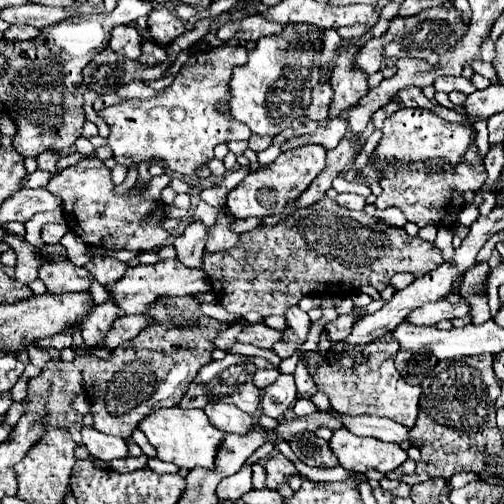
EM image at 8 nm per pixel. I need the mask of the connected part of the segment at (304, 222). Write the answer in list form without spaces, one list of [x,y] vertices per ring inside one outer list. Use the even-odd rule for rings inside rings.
[[[327,196],[313,204],[313,208],[297,210],[291,218],[281,220],[273,228],[255,228],[241,234],[239,242],[229,250],[229,262],[227,252],[205,254],[203,258],[203,270],[211,280],[213,294],[227,312],[233,312],[237,316],[245,316],[251,310],[263,316],[283,316],[289,306],[299,304],[301,296],[345,296],[347,290],[357,290],[361,286],[383,290],[393,274],[409,272],[419,278],[429,274],[437,266],[441,266],[441,252],[435,248],[435,244],[421,238],[411,238],[403,228],[381,224],[367,212],[341,208],[335,200]]]

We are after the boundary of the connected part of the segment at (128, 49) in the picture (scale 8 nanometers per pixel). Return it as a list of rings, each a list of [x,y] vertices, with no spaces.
[[[117,26],[111,32],[109,40],[111,50],[115,50],[121,56],[127,56],[131,60],[137,60],[141,54],[141,36],[133,26]]]

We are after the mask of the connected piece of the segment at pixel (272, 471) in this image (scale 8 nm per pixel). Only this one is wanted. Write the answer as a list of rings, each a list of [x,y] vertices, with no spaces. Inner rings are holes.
[[[277,452],[273,458],[267,460],[265,470],[267,470],[267,478],[265,478],[267,490],[279,490],[281,484],[285,484],[291,476],[299,474],[297,468],[281,452]]]

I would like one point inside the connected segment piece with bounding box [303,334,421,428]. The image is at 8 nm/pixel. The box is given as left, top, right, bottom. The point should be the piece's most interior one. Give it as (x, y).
(366, 383)

